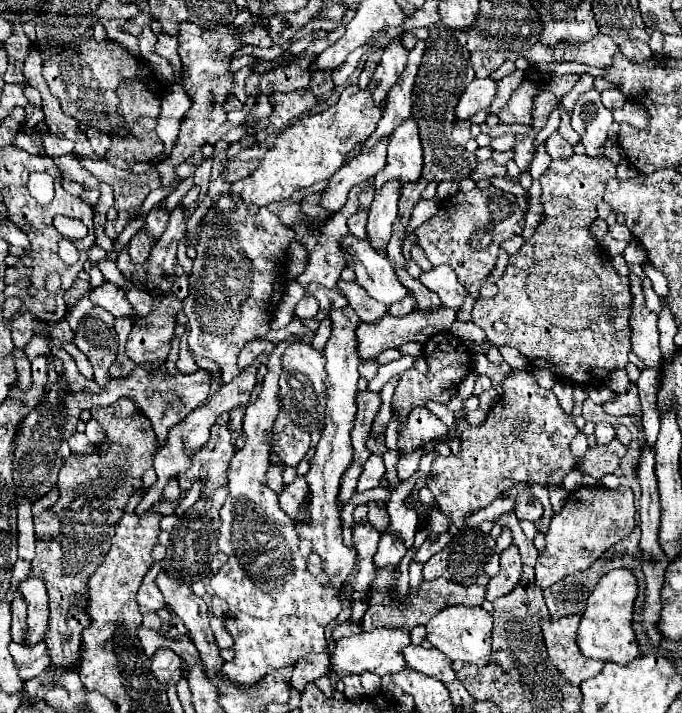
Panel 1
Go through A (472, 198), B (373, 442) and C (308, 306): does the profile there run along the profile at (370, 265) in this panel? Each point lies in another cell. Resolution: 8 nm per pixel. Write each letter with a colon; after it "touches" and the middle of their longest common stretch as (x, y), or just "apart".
A: apart
B: apart
C: apart

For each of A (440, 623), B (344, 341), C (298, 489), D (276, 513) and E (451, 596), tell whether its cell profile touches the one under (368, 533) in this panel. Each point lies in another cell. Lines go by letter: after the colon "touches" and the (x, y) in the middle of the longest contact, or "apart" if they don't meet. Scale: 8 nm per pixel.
A: apart
B: touches (356, 554)
C: apart
D: apart
E: touches (372, 581)

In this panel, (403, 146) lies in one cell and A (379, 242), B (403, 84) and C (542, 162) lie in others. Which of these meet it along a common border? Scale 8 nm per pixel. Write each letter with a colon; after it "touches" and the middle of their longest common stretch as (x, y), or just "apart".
A: touches (389, 183)
B: touches (400, 124)
C: apart

